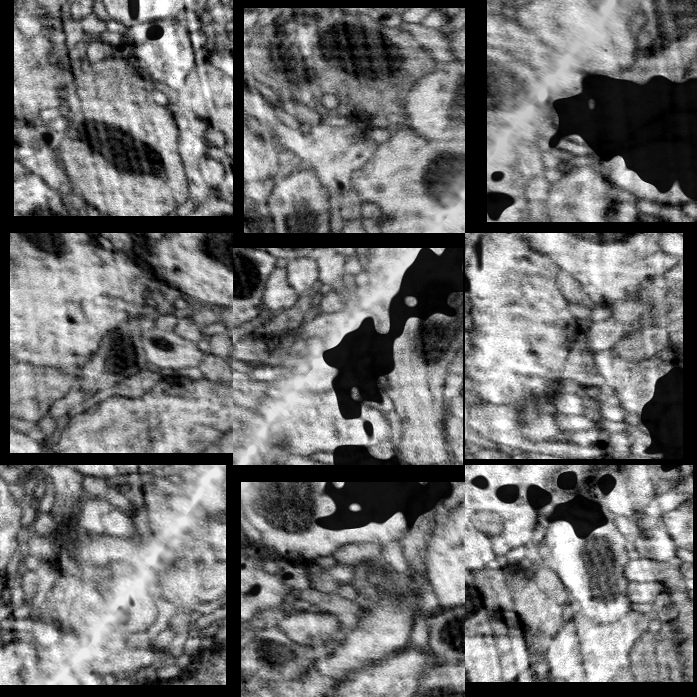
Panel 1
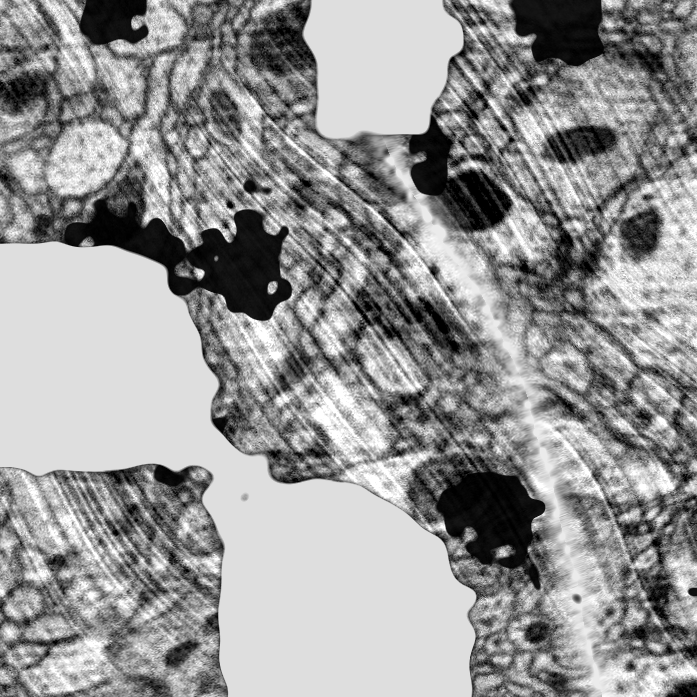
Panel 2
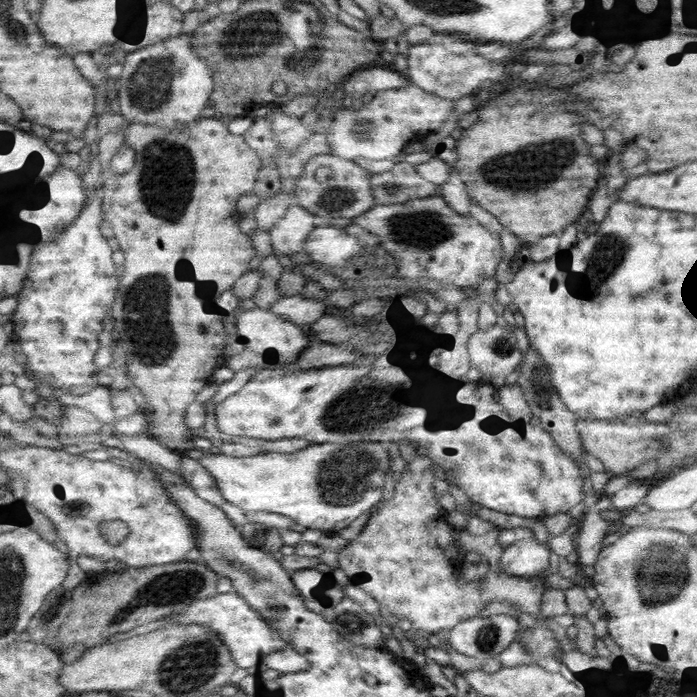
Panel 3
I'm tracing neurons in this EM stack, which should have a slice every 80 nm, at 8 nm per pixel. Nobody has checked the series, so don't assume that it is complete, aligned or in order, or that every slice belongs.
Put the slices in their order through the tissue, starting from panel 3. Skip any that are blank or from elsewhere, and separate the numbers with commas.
3, 1, 2

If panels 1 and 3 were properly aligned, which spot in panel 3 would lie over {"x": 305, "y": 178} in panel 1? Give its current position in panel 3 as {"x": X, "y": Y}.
{"x": 316, "y": 156}

